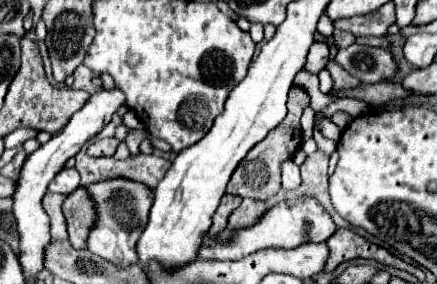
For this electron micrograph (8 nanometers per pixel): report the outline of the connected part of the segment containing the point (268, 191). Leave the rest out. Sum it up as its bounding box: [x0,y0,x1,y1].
[227,98,303,200]

